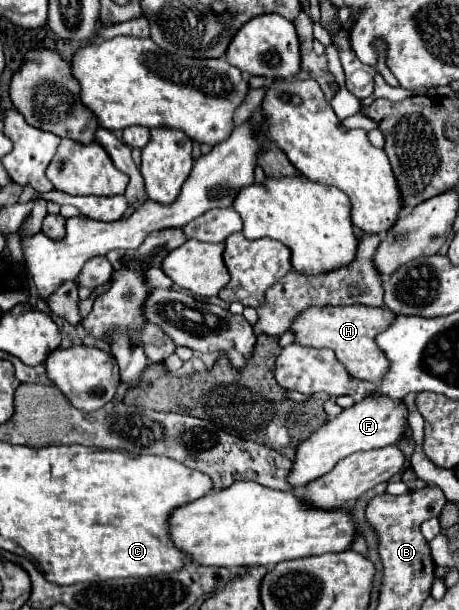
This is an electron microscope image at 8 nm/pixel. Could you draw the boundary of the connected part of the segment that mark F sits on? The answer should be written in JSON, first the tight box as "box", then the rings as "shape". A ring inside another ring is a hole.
{"box":[289,397,407,489],"shape":[[[377,397],[377,399],[363,399],[355,403],[349,409],[343,409],[337,417],[329,419],[325,425],[321,425],[309,439],[305,439],[295,453],[293,467],[289,471],[289,483],[293,489],[305,487],[307,483],[315,481],[317,477],[329,473],[337,461],[343,457],[357,453],[357,451],[369,451],[369,449],[379,449],[387,445],[395,445],[405,429],[407,421],[407,407],[399,399],[389,399],[389,397]]]}

